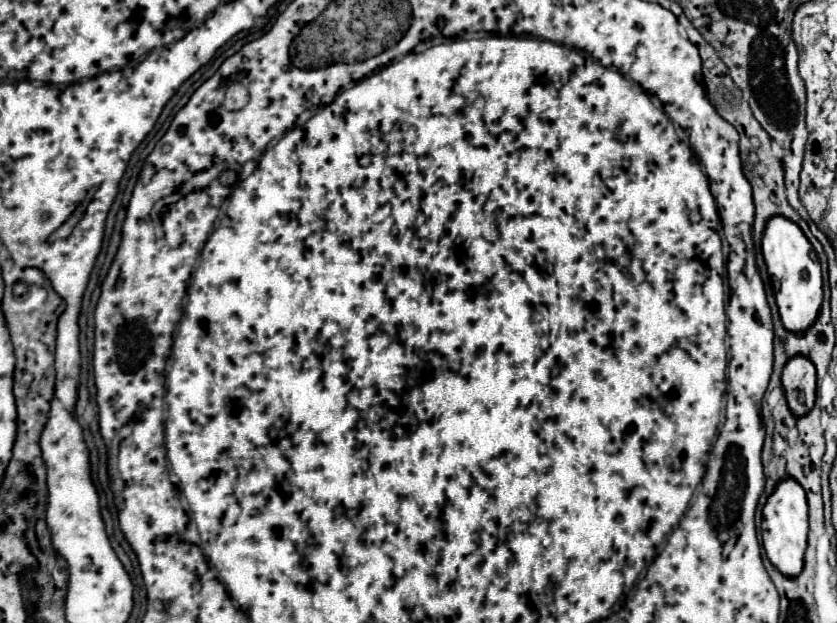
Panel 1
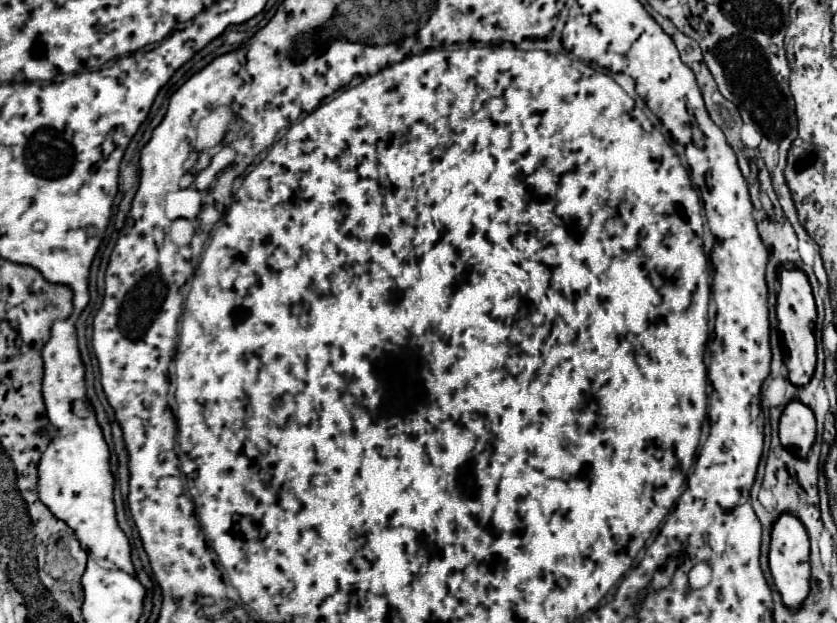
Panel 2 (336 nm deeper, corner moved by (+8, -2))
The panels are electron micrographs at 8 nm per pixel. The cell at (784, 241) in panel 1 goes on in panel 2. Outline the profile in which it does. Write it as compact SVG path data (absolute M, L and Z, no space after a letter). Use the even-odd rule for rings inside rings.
M779 267L779 283L781 289L777 293L777 321L779 321L779 331L785 343L785 365L789 369L789 381L793 385L805 385L815 371L815 297L811 291L811 283L801 269L785 269Z

